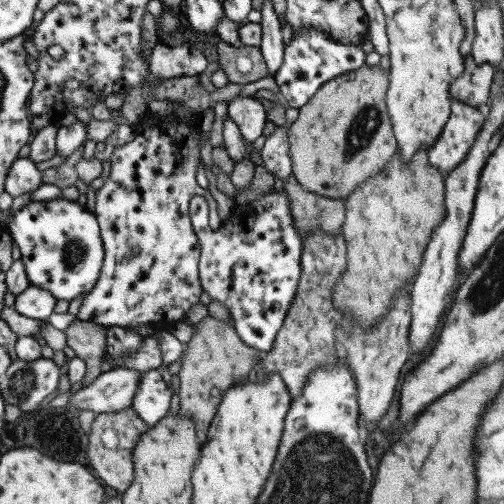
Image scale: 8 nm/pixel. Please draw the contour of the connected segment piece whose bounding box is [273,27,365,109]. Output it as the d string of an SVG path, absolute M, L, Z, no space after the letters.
M307 27L302 31L292 32L289 44L283 48L283 58L273 80L285 98L285 106L299 108L303 106L310 96L319 88L320 84L344 72L352 71L361 66L365 60L365 54L360 46L353 44L339 44L325 32L313 27Z

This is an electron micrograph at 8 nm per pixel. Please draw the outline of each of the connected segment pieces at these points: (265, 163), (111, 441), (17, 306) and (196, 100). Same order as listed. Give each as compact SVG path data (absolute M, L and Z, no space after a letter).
M276 126L273 132L266 137L260 150L261 166L283 182L292 174L287 133L287 127Z
M131 408L113 412L113 414L96 415L91 424L91 430L86 435L86 453L89 464L110 491L122 493L133 480L131 450L138 436L143 434L148 427Z
M29 285L22 293L14 296L12 308L25 318L47 319L56 301L50 292Z
M181 75L161 80L152 90L152 100L170 99L181 101L184 106L191 108L197 114L213 106L216 102L229 102L239 94L241 85L233 82L227 83L223 88L217 88L212 92L206 92L198 83L196 75Z

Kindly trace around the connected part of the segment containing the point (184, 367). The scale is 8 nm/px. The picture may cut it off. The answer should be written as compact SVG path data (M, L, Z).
M206 315L193 325L194 331L190 339L183 344L184 350L180 358L179 380L179 413L181 418L191 420L199 446L205 442L207 428L215 416L215 410L223 398L223 394L232 384L244 381L247 372L259 362L264 353L246 345L235 332L234 325Z

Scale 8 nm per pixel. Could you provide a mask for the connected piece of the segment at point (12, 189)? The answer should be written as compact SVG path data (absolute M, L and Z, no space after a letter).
M17 157L8 168L3 181L3 191L11 197L35 192L41 184L41 172L27 157Z

